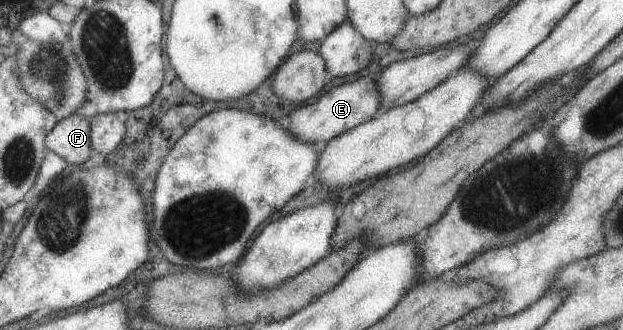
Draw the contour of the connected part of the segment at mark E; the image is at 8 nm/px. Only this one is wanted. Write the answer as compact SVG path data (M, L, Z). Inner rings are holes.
M359 80L335 87L310 105L302 104L291 110L288 116L291 120L287 131L303 142L324 146L335 137L353 130L361 123L369 121L375 112L381 108L382 96L376 87L376 80ZM367 84L367 89L365 89Z

